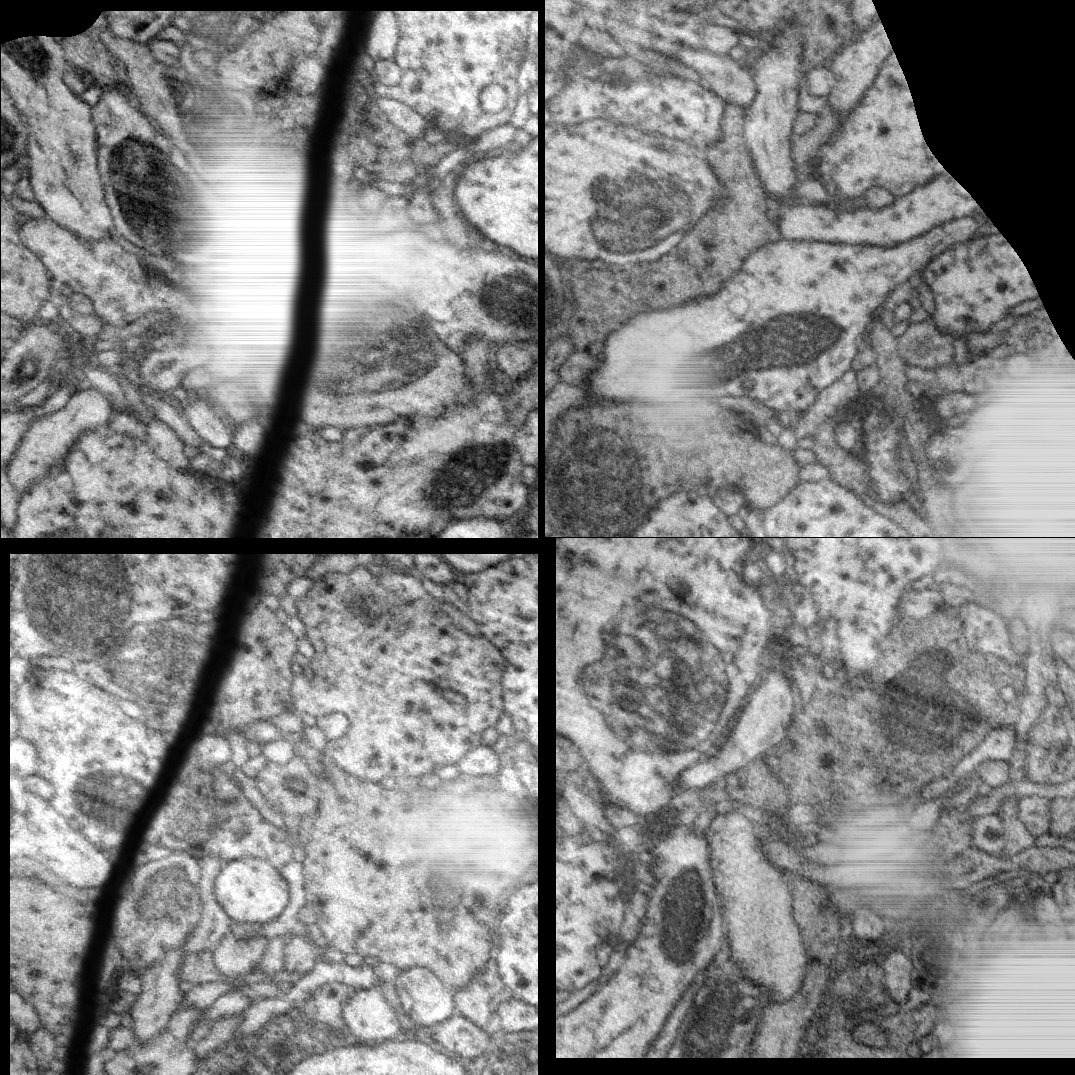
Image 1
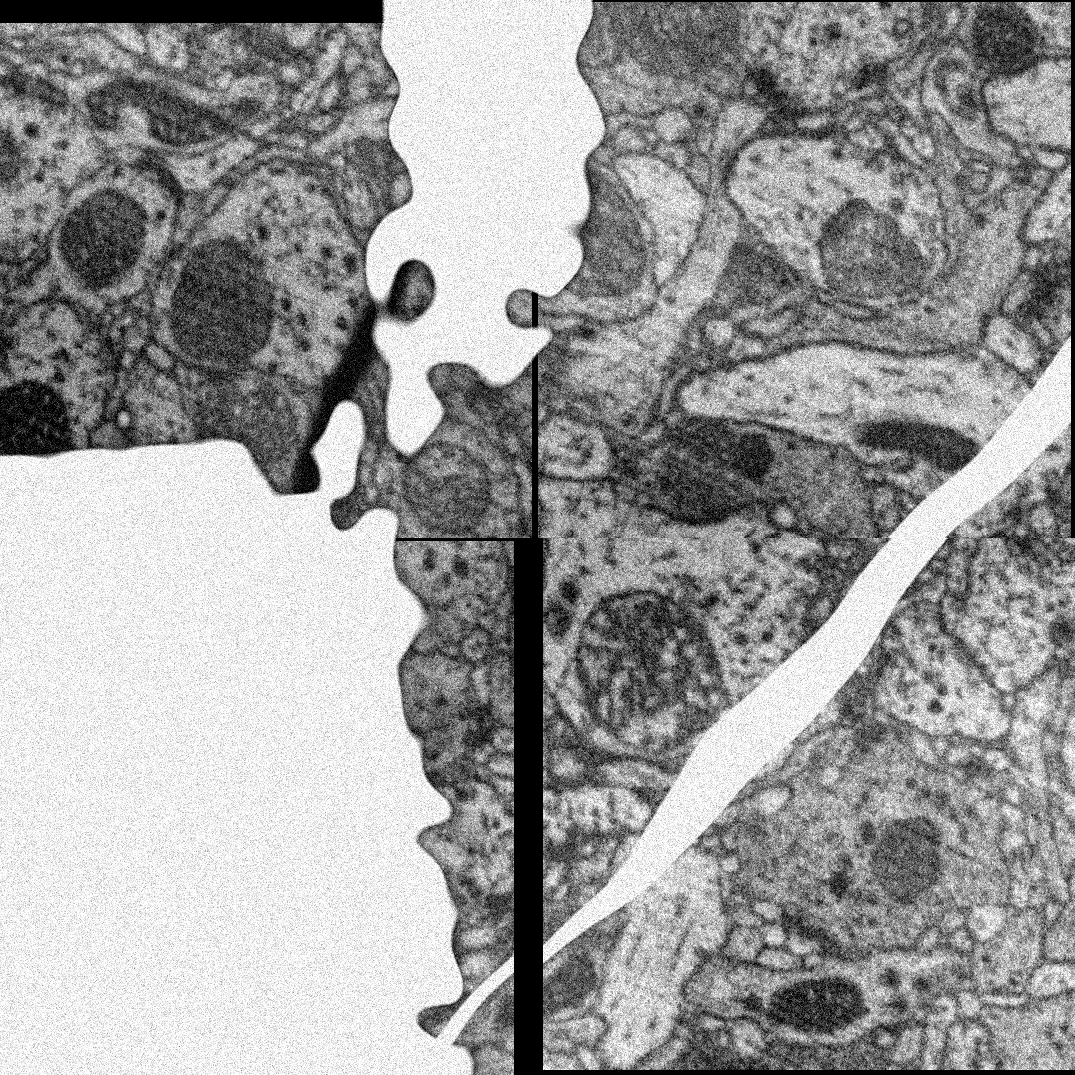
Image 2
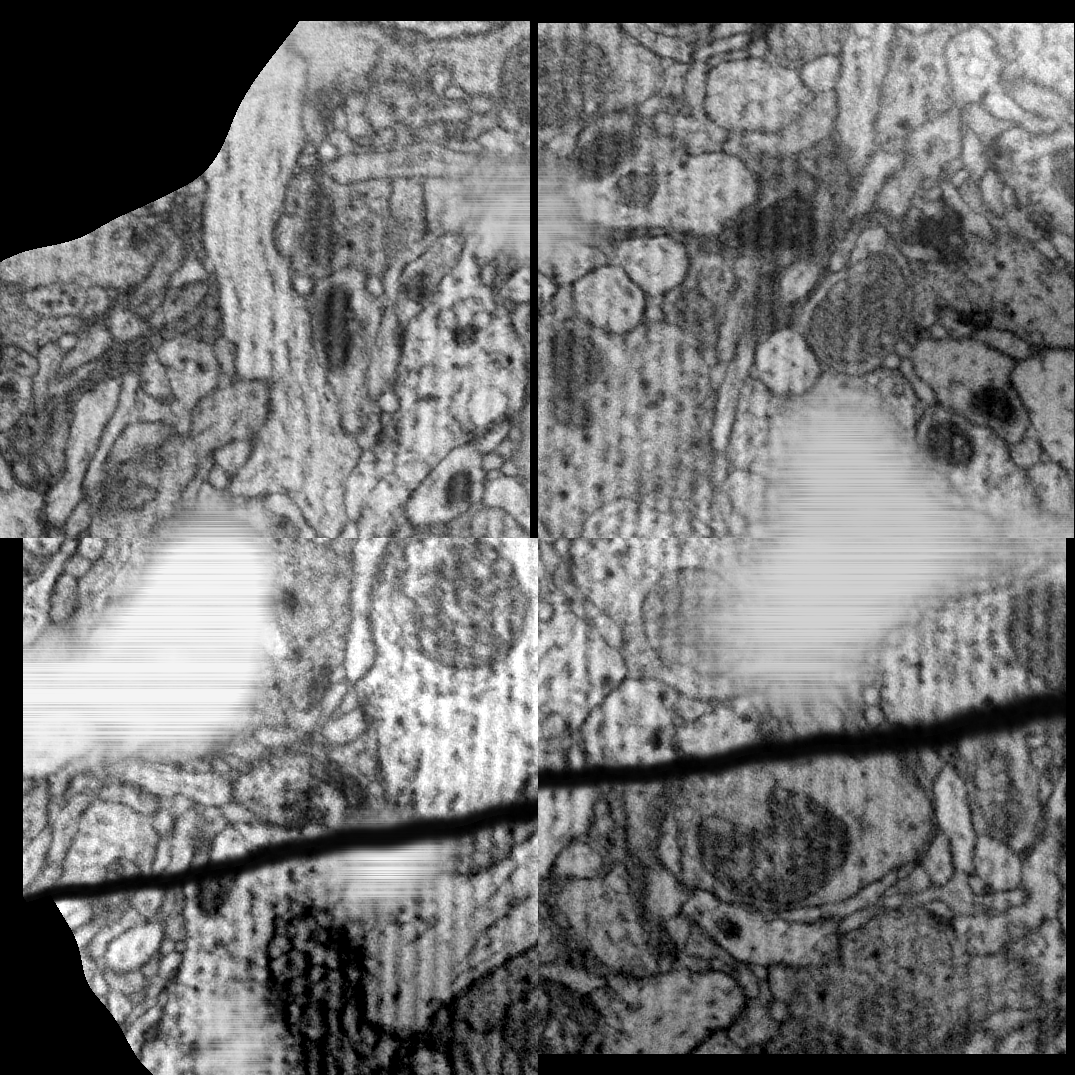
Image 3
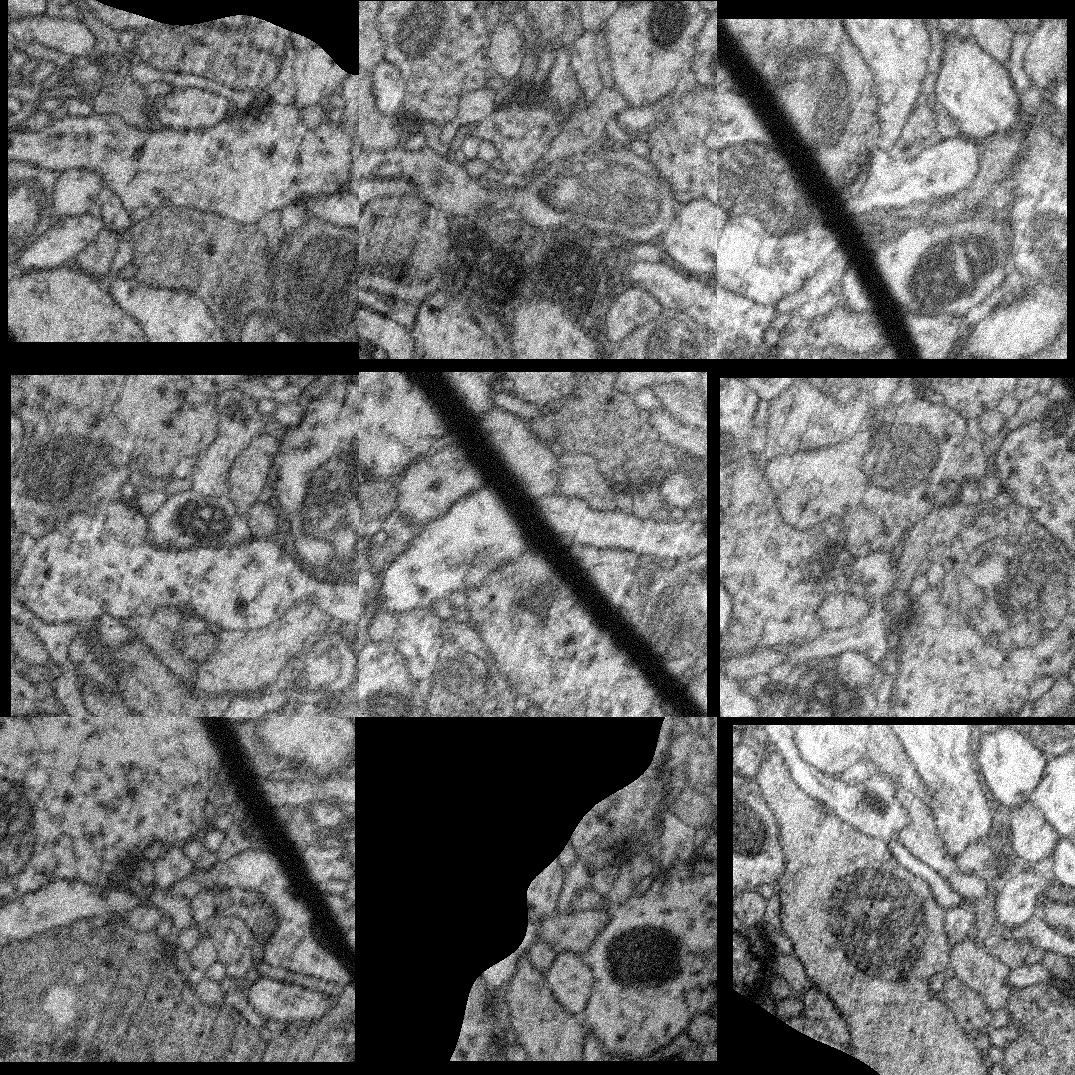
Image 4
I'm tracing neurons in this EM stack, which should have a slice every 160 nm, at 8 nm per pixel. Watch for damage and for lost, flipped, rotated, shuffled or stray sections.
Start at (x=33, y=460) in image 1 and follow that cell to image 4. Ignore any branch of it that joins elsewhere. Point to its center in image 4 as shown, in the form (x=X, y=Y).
(x=75, y=190)

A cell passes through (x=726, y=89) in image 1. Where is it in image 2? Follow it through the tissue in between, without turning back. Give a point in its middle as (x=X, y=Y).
(x=959, y=97)

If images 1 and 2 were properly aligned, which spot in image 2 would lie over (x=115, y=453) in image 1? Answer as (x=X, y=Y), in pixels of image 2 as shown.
(x=306, y=209)

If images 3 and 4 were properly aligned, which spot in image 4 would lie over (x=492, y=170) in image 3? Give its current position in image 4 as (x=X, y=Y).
(x=982, y=947)

